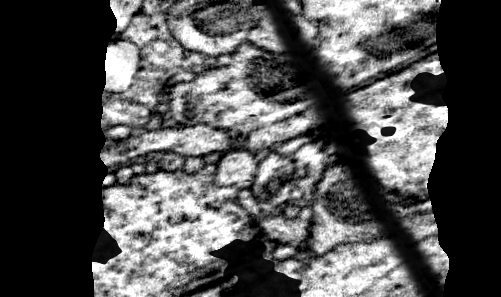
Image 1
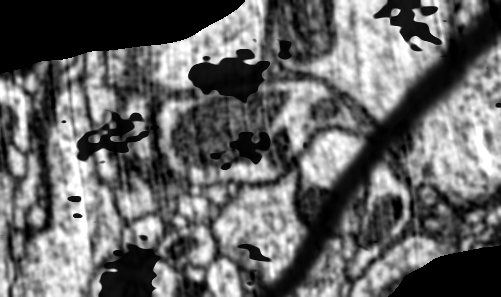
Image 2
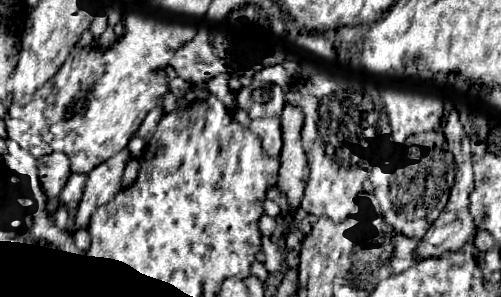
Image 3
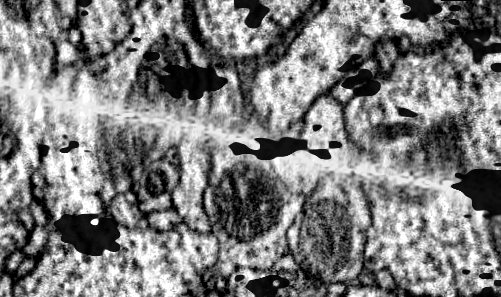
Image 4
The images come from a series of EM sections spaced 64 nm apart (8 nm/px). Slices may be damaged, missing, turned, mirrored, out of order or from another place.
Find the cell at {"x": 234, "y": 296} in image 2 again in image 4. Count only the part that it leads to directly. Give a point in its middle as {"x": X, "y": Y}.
{"x": 166, "y": 220}

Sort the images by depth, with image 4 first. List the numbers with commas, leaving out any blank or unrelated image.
4, 3, 1, 2

